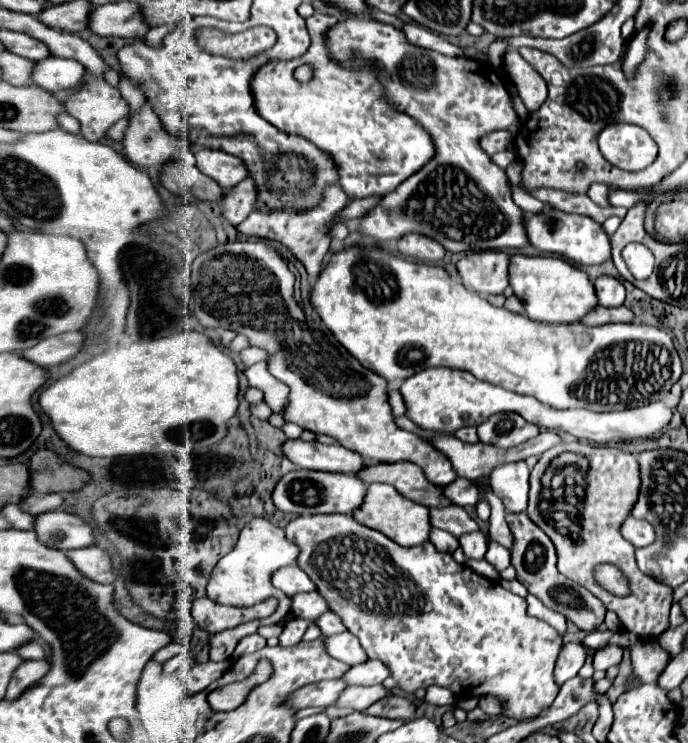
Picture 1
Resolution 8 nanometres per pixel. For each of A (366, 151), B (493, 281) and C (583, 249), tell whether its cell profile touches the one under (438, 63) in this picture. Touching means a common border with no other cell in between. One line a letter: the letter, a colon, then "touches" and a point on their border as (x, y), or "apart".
A: touches (384, 102)
B: touches (481, 250)
C: touches (524, 229)

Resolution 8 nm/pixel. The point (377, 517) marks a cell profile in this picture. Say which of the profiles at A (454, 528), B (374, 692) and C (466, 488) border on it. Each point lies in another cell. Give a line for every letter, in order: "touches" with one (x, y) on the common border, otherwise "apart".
A: touches (430, 519)
B: apart
C: apart

